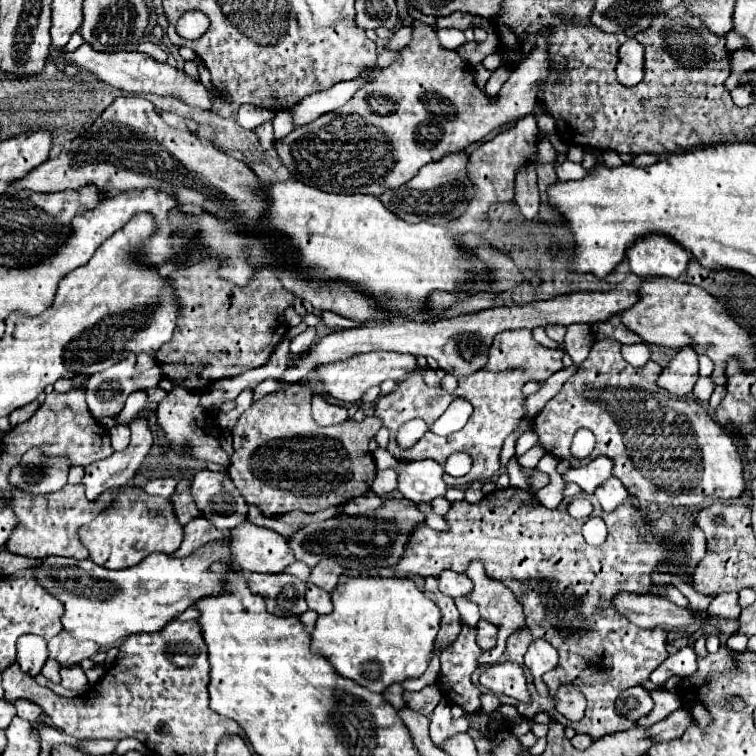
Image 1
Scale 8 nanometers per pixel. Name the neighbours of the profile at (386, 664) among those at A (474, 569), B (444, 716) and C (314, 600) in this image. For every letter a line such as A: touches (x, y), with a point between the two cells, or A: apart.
A: apart
B: apart
C: touches (332, 607)

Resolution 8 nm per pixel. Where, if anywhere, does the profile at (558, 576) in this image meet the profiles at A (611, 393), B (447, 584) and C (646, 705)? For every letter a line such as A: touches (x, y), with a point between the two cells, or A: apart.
A: touches (636, 501)
B: touches (450, 570)
C: touches (630, 687)

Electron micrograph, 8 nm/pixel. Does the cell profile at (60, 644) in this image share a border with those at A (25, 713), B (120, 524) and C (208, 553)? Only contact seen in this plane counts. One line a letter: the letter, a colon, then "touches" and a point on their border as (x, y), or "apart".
A: apart
B: apart
C: touches (84, 639)

